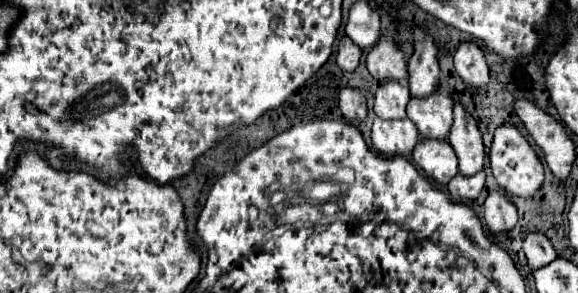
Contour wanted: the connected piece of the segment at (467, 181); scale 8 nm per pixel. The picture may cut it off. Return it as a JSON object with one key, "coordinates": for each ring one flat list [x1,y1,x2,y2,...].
{"coordinates":[[478,172,478,174,468,176,468,178,458,174,448,184,448,192,450,192,452,200,456,200,456,202,464,202,464,200,474,202,482,190,484,190,484,172]]}

